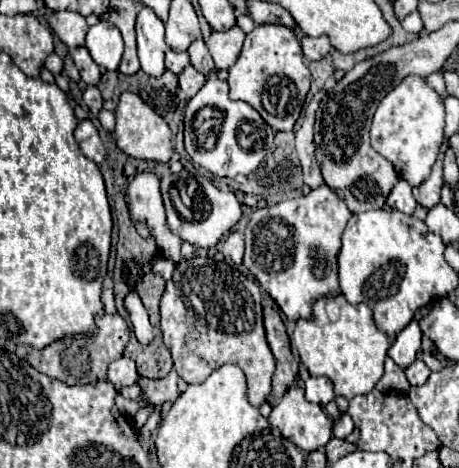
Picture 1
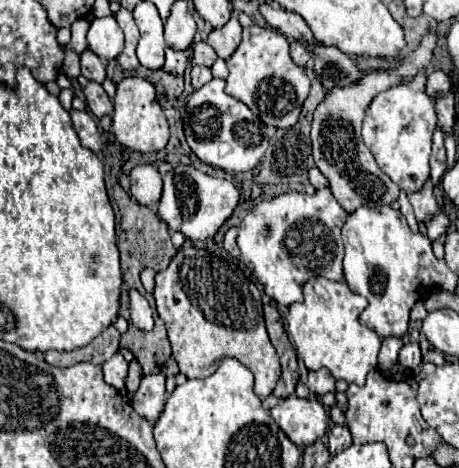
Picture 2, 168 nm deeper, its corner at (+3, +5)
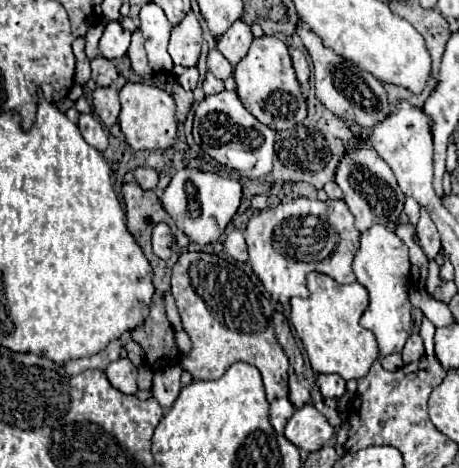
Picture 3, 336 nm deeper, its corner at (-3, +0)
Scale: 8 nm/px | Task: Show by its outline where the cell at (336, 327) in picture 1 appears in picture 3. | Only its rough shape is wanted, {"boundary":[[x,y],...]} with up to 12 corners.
{"boundary":[[307,274],[289,321],[315,374],[363,378],[377,360],[359,324],[369,294]]}

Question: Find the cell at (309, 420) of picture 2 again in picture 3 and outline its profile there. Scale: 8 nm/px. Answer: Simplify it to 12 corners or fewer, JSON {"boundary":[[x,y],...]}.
{"boundary":[[313,404],[297,408],[285,438],[305,452],[321,450],[331,424]]}

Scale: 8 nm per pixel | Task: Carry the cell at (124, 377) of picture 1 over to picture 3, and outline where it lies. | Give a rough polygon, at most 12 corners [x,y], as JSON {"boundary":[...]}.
{"boundary":[[129,358],[105,368],[117,390],[137,392],[137,368]]}

